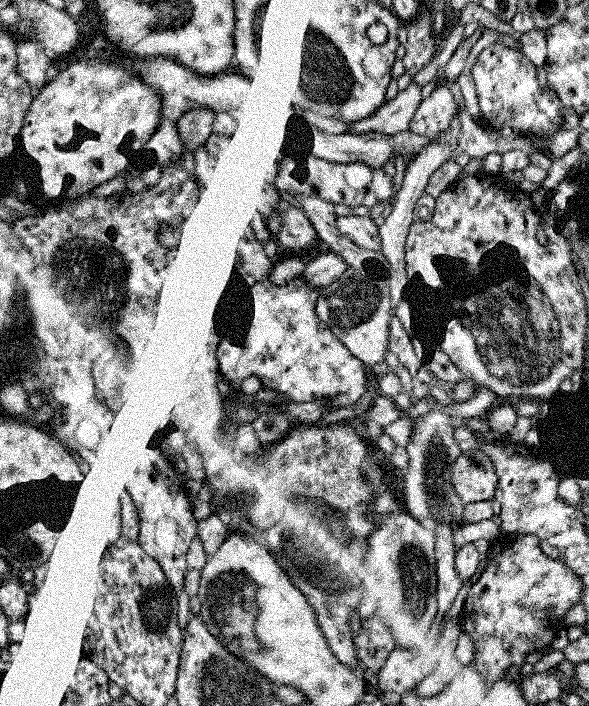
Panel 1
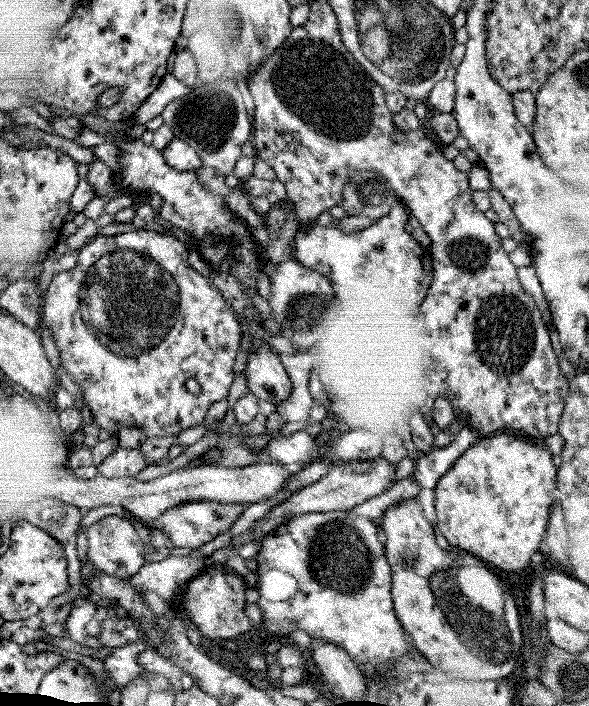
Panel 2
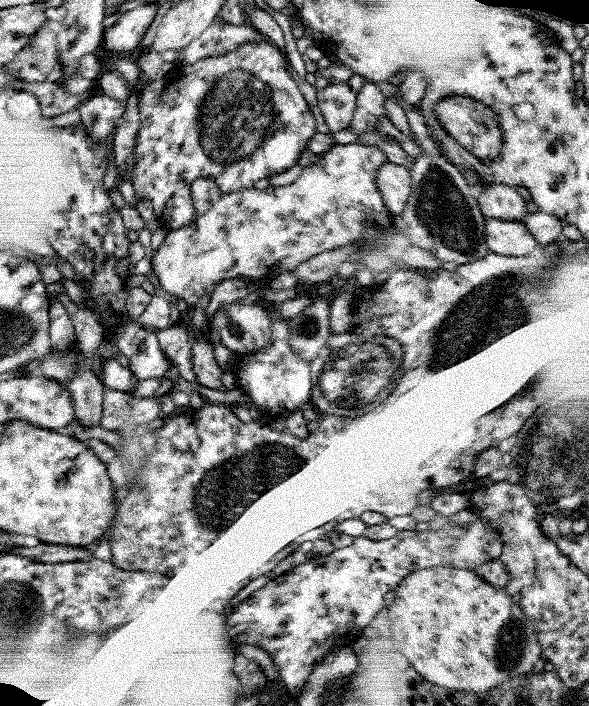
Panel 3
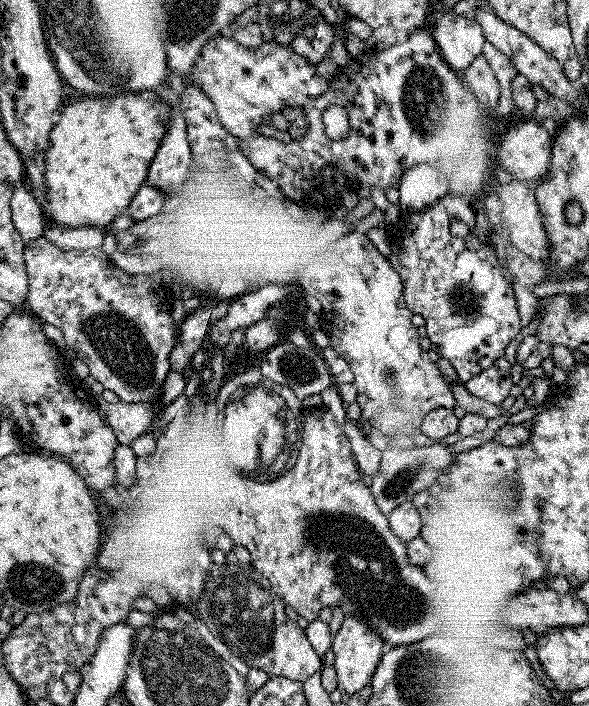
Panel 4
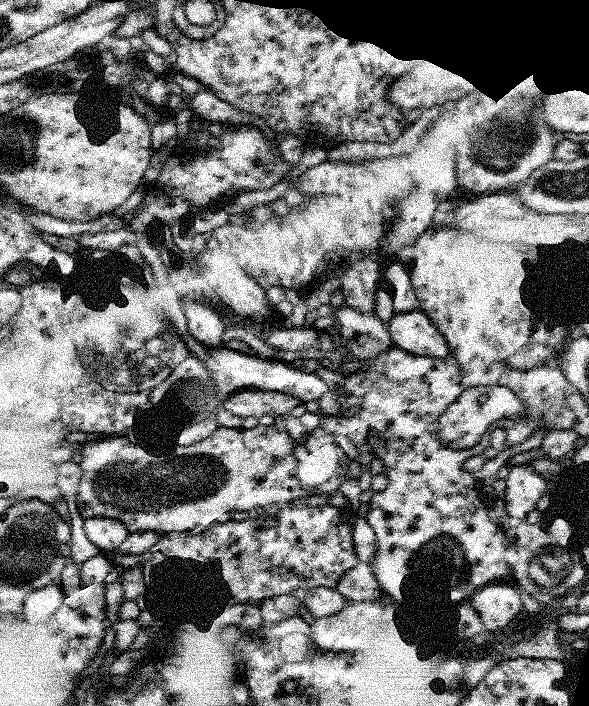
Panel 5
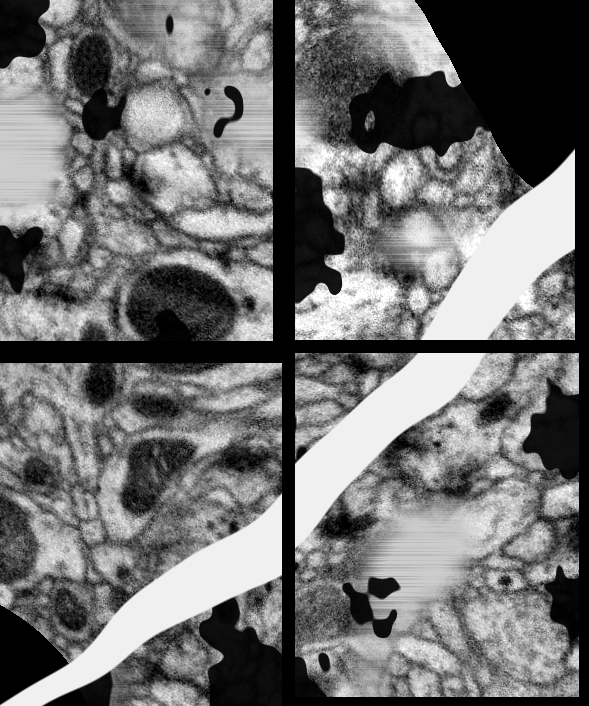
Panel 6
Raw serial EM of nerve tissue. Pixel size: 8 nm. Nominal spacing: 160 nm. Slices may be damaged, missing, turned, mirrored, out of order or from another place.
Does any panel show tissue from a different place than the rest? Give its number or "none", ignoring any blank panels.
6

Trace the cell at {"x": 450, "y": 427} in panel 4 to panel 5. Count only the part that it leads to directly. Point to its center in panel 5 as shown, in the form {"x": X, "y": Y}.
{"x": 107, "y": 533}

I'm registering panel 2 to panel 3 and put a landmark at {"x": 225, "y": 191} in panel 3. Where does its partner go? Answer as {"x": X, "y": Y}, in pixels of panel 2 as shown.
{"x": 192, "y": 300}

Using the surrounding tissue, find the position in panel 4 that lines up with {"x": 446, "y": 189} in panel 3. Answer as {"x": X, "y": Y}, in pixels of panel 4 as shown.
{"x": 439, "y": 467}

